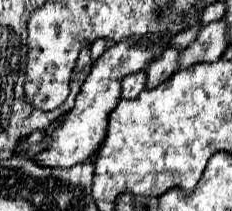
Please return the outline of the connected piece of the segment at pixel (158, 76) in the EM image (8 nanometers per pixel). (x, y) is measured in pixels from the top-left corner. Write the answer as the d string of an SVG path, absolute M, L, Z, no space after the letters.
M167 47L163 51L163 55L159 59L155 59L147 69L147 83L145 83L145 89L153 89L155 85L163 83L167 77L171 77L175 73L175 67L177 67L177 57L179 57L181 51L173 49L173 47Z

